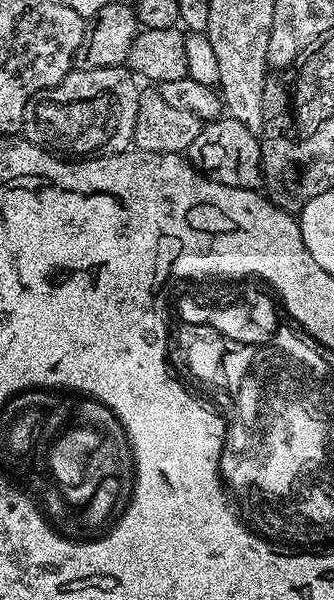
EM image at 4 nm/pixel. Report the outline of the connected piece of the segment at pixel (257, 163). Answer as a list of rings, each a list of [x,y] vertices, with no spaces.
[[[220,118],[204,123],[185,155],[193,167],[202,171],[204,176],[234,188],[264,187],[263,159],[259,149],[260,137],[242,125],[241,122],[230,118]]]

